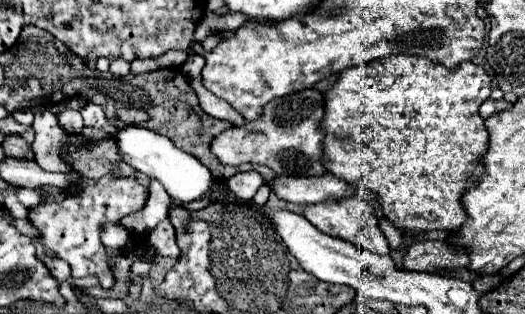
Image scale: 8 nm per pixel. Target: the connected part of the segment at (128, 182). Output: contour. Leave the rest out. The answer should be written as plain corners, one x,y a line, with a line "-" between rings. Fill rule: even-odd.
102,176
98,180
82,178
76,190
66,192
64,200
54,200
52,196
42,196
42,202
28,210
30,224
38,230
42,246
56,254
56,258
66,260
72,268
72,278
98,276
102,288
114,286
114,274
110,270
106,246
100,240
100,232
106,224
120,224
122,218
142,210
148,202
148,190
132,176

